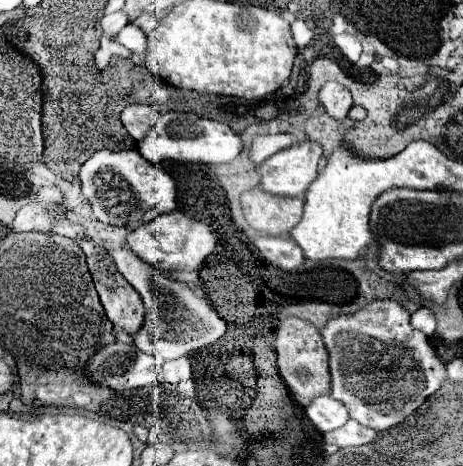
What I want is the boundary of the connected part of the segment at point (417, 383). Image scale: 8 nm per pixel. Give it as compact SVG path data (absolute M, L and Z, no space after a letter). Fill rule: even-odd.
M377 299L347 319L327 319L327 323L319 329L319 333L321 333L327 353L329 353L331 395L345 405L351 419L355 419L361 425L371 427L375 431L383 431L383 429L389 429L389 427L401 423L405 417L409 417L421 405L421 397L439 391L445 381L445 367L437 359L436 351L427 341L425 333L411 327L411 313L393 299ZM391 349L403 349L403 353L399 353L399 357L395 357L395 353L391 353ZM341 373L343 373L343 389L345 389L345 381L347 381L347 389L351 389L349 393L341 393Z

